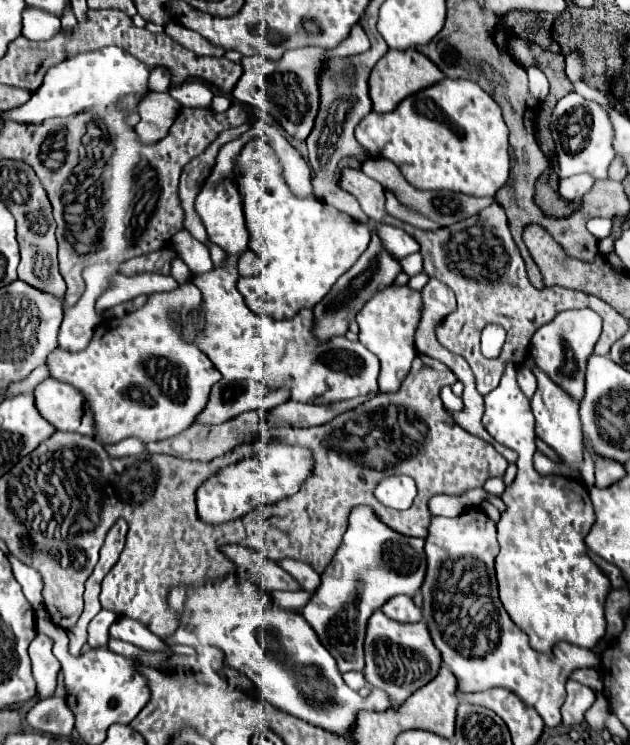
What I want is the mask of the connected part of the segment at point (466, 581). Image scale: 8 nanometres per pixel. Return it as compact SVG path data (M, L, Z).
M471 508L465 514L455 518L435 516L429 526L429 536L425 540L425 554L427 554L427 576L421 586L423 594L423 620L429 626L431 638L435 646L441 650L443 662L451 668L459 682L459 692L479 692L489 690L495 686L507 688L515 692L527 706L533 706L543 722L555 728L561 720L561 706L565 702L565 682L575 668L597 668L601 666L601 658L591 650L571 646L561 642L553 648L551 656L539 654L531 648L529 638L521 632L511 618L507 616L505 608L499 602L497 582L493 562L499 552L499 542L495 534L495 522L491 522L483 510Z

